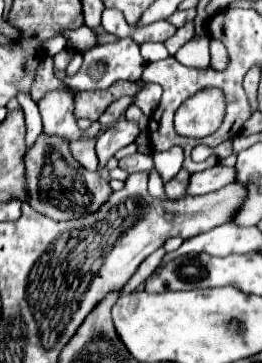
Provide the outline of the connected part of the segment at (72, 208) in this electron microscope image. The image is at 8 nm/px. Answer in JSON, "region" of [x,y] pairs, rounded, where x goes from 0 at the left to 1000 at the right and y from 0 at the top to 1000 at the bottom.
{"region":[[[164,361],[134,399],[103,416],[95,455],[111,565],[179,598],[202,598],[210,609],[256,609],[363,587],[363,576],[385,570],[385,559],[408,554],[431,526],[370,471],[309,466],[309,455],[263,421],[263,388],[233,388],[233,377],[172,377]]]}

